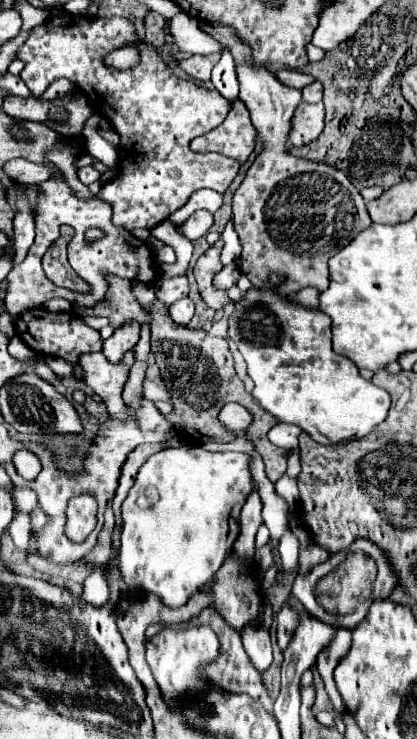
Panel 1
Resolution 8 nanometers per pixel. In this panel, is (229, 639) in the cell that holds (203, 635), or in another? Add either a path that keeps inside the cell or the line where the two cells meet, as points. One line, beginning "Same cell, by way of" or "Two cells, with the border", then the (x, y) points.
Two cells, with the border (192, 623), (210, 626), (220, 641), (220, 649), (216, 661), (205, 666)

